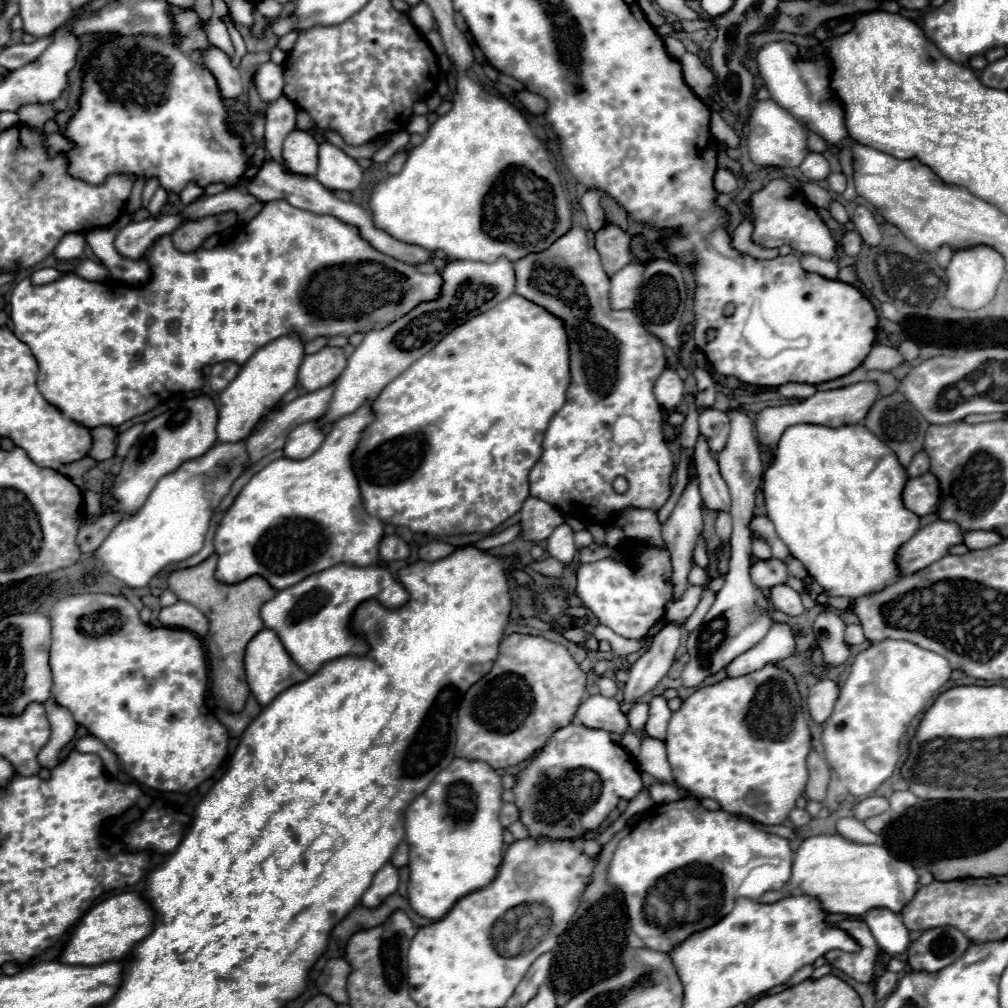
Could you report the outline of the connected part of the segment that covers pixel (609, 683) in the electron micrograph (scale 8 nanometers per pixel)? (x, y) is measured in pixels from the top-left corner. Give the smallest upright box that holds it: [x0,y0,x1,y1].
[598,676,618,696]

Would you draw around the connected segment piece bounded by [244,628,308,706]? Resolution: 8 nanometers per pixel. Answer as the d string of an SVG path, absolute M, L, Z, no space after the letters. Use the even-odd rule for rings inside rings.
M266 628L250 640L244 662L246 662L246 680L250 686L250 692L254 694L254 698L258 700L260 706L266 706L266 702L272 702L282 690L290 688L298 682L304 682L308 678L308 674L302 668L298 668L298 664L294 664L294 660L282 648L282 642L278 640L278 636Z

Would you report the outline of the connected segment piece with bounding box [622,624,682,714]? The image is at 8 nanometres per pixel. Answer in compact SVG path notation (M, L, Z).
M666 624L652 640L650 648L640 656L640 660L630 668L630 678L624 686L624 702L622 710L628 714L636 698L650 692L670 670L676 650L680 646L682 628L674 624Z

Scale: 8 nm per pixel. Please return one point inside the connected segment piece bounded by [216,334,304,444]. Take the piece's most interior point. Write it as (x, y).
(271, 372)

